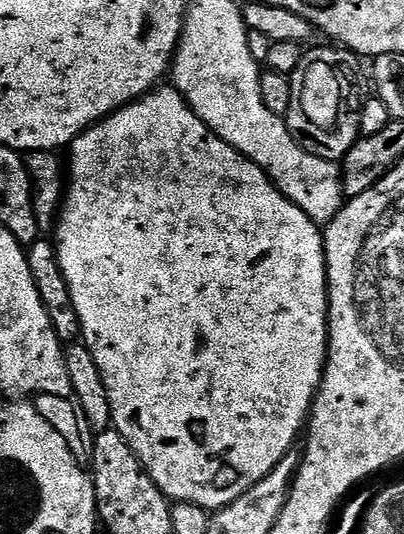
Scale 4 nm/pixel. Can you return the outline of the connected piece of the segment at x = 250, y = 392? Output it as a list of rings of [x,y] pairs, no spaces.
[[[156,86],[156,87],[154,87],[154,88],[152,88],[152,89],[151,89],[151,91],[149,91],[149,92],[146,92],[146,93],[145,93],[145,95],[144,95],[144,96],[140,96],[140,97],[139,97],[139,99],[137,99],[137,100],[135,100],[135,101],[133,101],[133,103],[131,103],[131,104],[126,104],[126,106],[124,106],[124,107],[123,107],[123,108],[118,108],[118,110],[116,110],[116,111],[115,111],[115,112],[114,112],[114,113],[113,113],[113,114],[112,114],[112,116],[106,116],[106,117],[105,117],[105,119],[103,119],[103,120],[101,120],[101,121],[99,121],[99,123],[98,123],[98,124],[94,124],[94,126],[93,126],[93,127],[91,127],[91,128],[87,128],[87,129],[85,129],[85,131],[84,131],[84,132],[82,132],[82,133],[81,133],[81,134],[80,134],[80,135],[79,135],[79,136],[78,136],[78,138],[77,138],[77,139],[76,139],[76,140],[75,140],[75,141],[74,141],[74,142],[73,142],[73,143],[71,143],[71,144],[70,144],[70,145],[69,145],[69,153],[70,153],[70,152],[71,152],[71,157],[69,157],[69,158],[68,158],[68,160],[67,160],[67,158],[66,158],[66,160],[65,160],[65,195],[64,195],[64,197],[63,197],[63,200],[62,200],[62,209],[61,209],[61,211],[60,211],[60,212],[59,212],[59,214],[58,214],[58,219],[57,219],[57,227],[56,227],[56,228],[55,228],[55,229],[54,229],[54,232],[53,232],[53,234],[55,234],[55,236],[54,236],[54,235],[53,235],[53,243],[54,243],[54,246],[55,246],[55,249],[56,249],[56,250],[57,250],[57,254],[58,254],[58,255],[59,255],[59,261],[60,261],[60,262],[61,262],[61,270],[62,270],[62,271],[63,271],[63,273],[64,273],[64,274],[65,274],[65,282],[69,282],[69,294],[70,294],[70,295],[71,295],[71,304],[72,304],[72,305],[73,305],[73,306],[74,306],[74,307],[75,307],[75,309],[76,309],[76,310],[77,310],[77,318],[78,318],[78,319],[79,319],[79,331],[80,331],[80,333],[81,333],[81,340],[82,340],[82,343],[84,343],[84,344],[86,344],[86,345],[87,345],[87,349],[88,349],[88,350],[89,350],[89,354],[93,354],[93,362],[97,362],[97,370],[101,370],[101,378],[102,378],[102,379],[103,379],[103,381],[104,381],[104,382],[105,382],[105,390],[106,390],[106,391],[107,391],[107,393],[108,393],[108,394],[109,394],[109,402],[110,402],[110,403],[111,403],[111,423],[112,423],[112,425],[113,425],[113,428],[114,428],[114,431],[117,431],[117,432],[119,432],[119,433],[120,433],[120,434],[121,434],[121,438],[125,438],[125,442],[129,442],[129,446],[130,446],[130,447],[131,447],[131,449],[132,449],[132,450],[133,450],[133,454],[137,454],[137,458],[138,458],[138,459],[139,459],[139,460],[140,460],[140,461],[141,461],[141,462],[142,462],[142,464],[143,464],[143,469],[145,469],[145,470],[146,470],[146,472],[147,472],[147,473],[148,473],[148,474],[149,474],[149,478],[153,478],[153,482],[154,482],[154,483],[155,483],[155,484],[156,484],[156,486],[157,486],[157,487],[159,487],[159,488],[160,488],[160,490],[161,490],[161,491],[162,491],[162,492],[163,492],[163,494],[164,494],[164,496],[166,496],[166,497],[167,497],[167,499],[168,499],[168,501],[171,501],[171,502],[174,502],[174,503],[176,503],[176,504],[180,504],[180,503],[181,503],[181,502],[189,502],[189,503],[190,503],[190,504],[192,504],[192,505],[193,505],[193,506],[201,506],[201,507],[202,507],[202,508],[205,508],[205,509],[208,509],[208,510],[218,510],[218,509],[220,509],[220,508],[224,508],[224,507],[225,507],[225,506],[229,506],[229,505],[230,505],[230,504],[232,504],[232,503],[233,503],[233,502],[237,502],[237,498],[241,498],[241,494],[245,494],[245,493],[246,493],[246,492],[247,492],[247,491],[249,491],[249,490],[250,490],[250,489],[251,489],[251,488],[252,488],[252,487],[253,487],[253,486],[257,486],[257,482],[261,482],[261,478],[265,478],[265,477],[266,477],[266,476],[267,476],[267,475],[268,475],[268,474],[269,474],[269,473],[270,473],[270,472],[271,472],[271,471],[273,471],[273,470],[274,470],[274,469],[275,469],[275,468],[276,468],[276,466],[278,466],[278,465],[279,465],[279,464],[280,464],[280,462],[282,462],[282,460],[284,460],[284,459],[285,459],[285,457],[287,457],[287,455],[289,455],[289,453],[290,453],[290,452],[291,452],[291,451],[292,451],[292,449],[291,449],[291,447],[293,447],[293,446],[294,446],[294,444],[295,444],[295,439],[297,439],[297,438],[298,438],[298,436],[299,436],[299,439],[300,439],[300,436],[301,436],[301,433],[302,433],[302,432],[303,432],[303,431],[304,431],[304,428],[305,428],[305,425],[306,425],[306,423],[307,423],[307,421],[308,421],[308,419],[309,419],[309,417],[310,417],[310,415],[311,415],[311,403],[313,403],[313,402],[314,402],[314,401],[315,401],[315,395],[317,395],[317,393],[319,393],[319,387],[320,387],[320,386],[321,386],[321,382],[322,382],[322,381],[323,381],[323,370],[324,370],[324,368],[326,368],[326,366],[327,366],[327,255],[326,255],[326,254],[325,254],[325,250],[324,250],[324,249],[323,249],[323,232],[322,232],[322,231],[321,231],[321,228],[320,228],[320,225],[318,225],[318,224],[315,224],[315,223],[314,223],[314,222],[313,222],[313,221],[312,221],[312,220],[310,220],[310,218],[308,218],[308,217],[307,217],[307,216],[306,216],[306,215],[305,215],[305,214],[304,214],[304,213],[303,213],[303,211],[302,211],[302,210],[300,210],[300,208],[298,208],[298,206],[297,206],[297,205],[295,205],[295,204],[294,204],[294,203],[293,203],[293,202],[289,202],[289,198],[285,198],[285,197],[284,197],[284,196],[283,196],[283,195],[282,195],[282,194],[281,194],[281,193],[280,193],[280,192],[279,192],[279,191],[277,191],[277,190],[276,190],[276,189],[275,189],[275,184],[274,184],[274,183],[273,183],[273,182],[272,182],[272,181],[271,181],[271,180],[270,180],[270,179],[269,179],[269,177],[267,177],[267,173],[265,173],[265,172],[263,172],[263,171],[261,171],[261,170],[260,170],[260,169],[259,169],[259,168],[258,168],[258,166],[256,166],[256,165],[255,165],[255,163],[253,163],[253,162],[252,162],[252,160],[250,160],[250,159],[249,159],[249,158],[245,158],[245,157],[244,157],[244,156],[242,156],[242,154],[240,154],[240,152],[238,152],[238,151],[237,151],[237,149],[235,149],[235,148],[234,148],[234,147],[233,147],[233,146],[229,146],[229,145],[228,145],[228,144],[226,144],[226,143],[225,143],[225,142],[224,142],[224,140],[222,140],[222,138],[221,138],[221,137],[219,137],[219,136],[218,136],[218,135],[217,135],[217,134],[213,134],[213,133],[212,133],[212,132],[211,132],[211,131],[210,131],[210,130],[209,130],[209,126],[205,126],[205,122],[201,122],[201,118],[197,118],[197,114],[196,114],[196,113],[195,113],[195,111],[193,111],[193,110],[192,110],[192,109],[191,109],[191,107],[190,107],[190,106],[188,106],[188,105],[187,105],[187,100],[186,100],[186,99],[185,99],[185,97],[184,97],[184,96],[183,96],[183,95],[182,95],[182,94],[180,94],[180,93],[179,93],[179,92],[178,92],[178,90],[177,90],[177,89],[176,89],[176,88],[174,88],[174,87],[173,87],[173,86],[167,86],[167,88],[163,88],[163,87],[164,87],[164,86]]]

